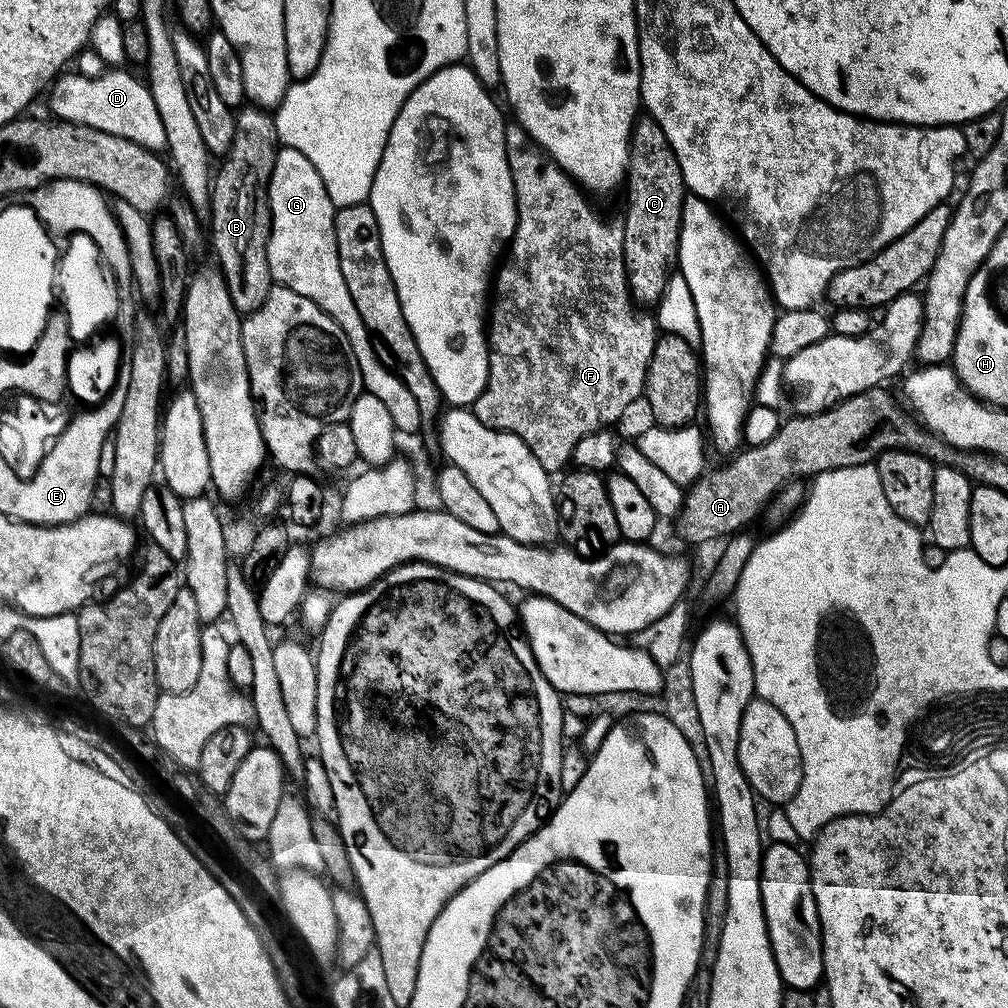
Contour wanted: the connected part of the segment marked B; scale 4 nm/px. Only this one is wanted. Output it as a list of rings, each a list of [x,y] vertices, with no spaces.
[[[244,106],[235,113],[233,142],[227,155],[223,157],[224,165],[215,169],[211,177],[212,202],[212,248],[216,251],[215,263],[218,271],[224,276],[230,298],[236,311],[247,314],[258,310],[262,302],[266,302],[266,294],[274,287],[274,281],[268,265],[268,235],[272,229],[272,211],[268,208],[268,183],[274,170],[278,140],[276,121],[267,111],[258,106]]]

